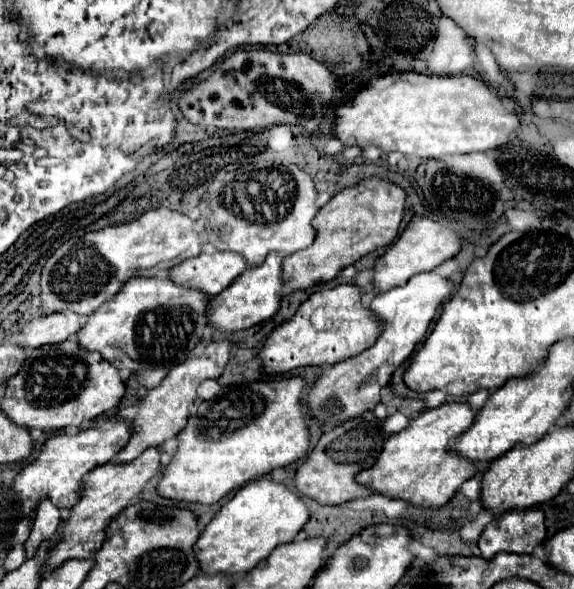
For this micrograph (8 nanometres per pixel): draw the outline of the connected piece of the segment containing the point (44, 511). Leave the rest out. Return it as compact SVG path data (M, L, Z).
M42 501L38 507L38 515L34 519L30 537L26 541L26 555L32 559L36 549L42 541L48 541L48 537L54 537L60 527L60 511L52 501Z

